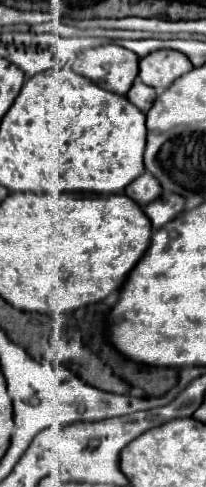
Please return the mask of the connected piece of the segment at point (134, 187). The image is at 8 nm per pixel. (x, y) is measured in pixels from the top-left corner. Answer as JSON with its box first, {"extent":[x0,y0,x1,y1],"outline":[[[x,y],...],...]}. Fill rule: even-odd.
{"extent":[124,171,162,207],"outline":[[[146,171],[146,173],[142,173],[138,179],[134,179],[134,181],[124,189],[124,193],[126,193],[132,201],[136,201],[140,207],[144,207],[144,205],[148,205],[150,201],[154,201],[154,197],[162,195],[162,187],[158,185],[156,177]]]}

